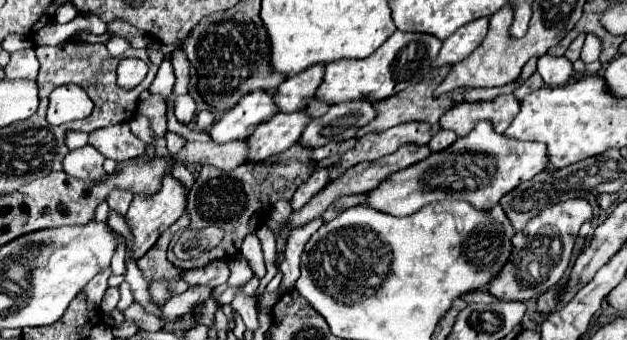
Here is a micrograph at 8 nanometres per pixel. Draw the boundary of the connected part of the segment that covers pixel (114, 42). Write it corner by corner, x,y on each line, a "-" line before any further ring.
112,38
112,40
108,40
106,48
108,48
108,52
110,52
112,56
122,56
122,54
130,48
130,44
128,44
124,38

